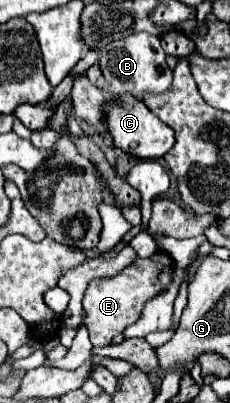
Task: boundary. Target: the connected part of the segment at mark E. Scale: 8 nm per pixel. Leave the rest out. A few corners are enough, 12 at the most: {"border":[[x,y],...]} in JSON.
{"border":[[158,250],[84,294],[94,346],[136,322],[170,284],[174,260]]}

